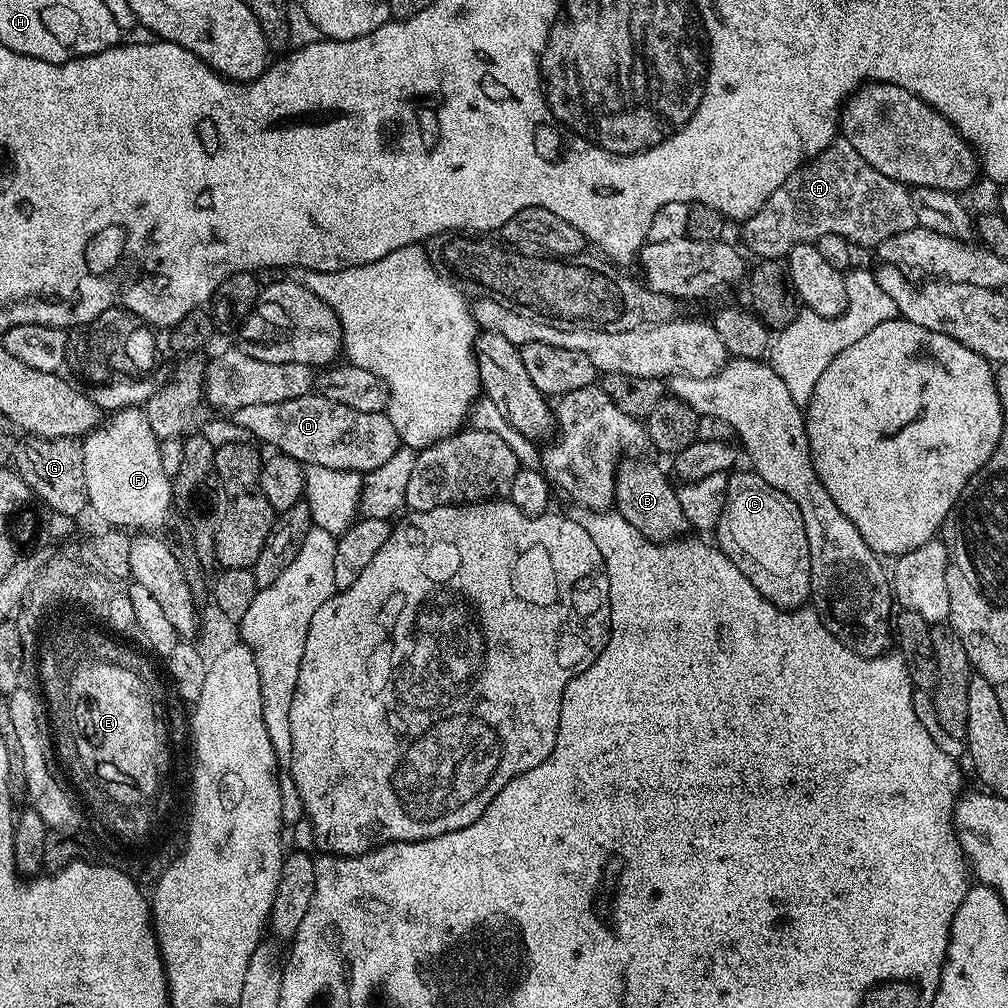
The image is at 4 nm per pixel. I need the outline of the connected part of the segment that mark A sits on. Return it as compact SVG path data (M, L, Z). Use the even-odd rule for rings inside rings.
M833 142L826 150L822 150L817 156L812 157L807 164L803 164L766 202L761 204L760 209L750 219L743 221L744 244L743 247L749 253L760 256L764 260L776 260L783 257L796 244L810 244L822 234L842 234L848 243L853 246L875 249L886 238L894 234L902 234L906 230L917 227L916 215L914 214L914 202L911 191L897 180L886 178L886 174L878 174L854 146L843 142Z

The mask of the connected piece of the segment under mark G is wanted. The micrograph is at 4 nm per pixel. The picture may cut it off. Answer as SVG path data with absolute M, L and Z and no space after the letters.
M25 435L16 445L14 468L32 489L33 497L53 508L53 513L76 518L83 508L89 507L84 446L79 439Z

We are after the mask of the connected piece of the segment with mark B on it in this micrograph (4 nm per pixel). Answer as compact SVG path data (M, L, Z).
M624 458L616 470L616 485L614 492L615 511L620 513L638 534L656 544L666 544L670 540L683 537L684 531L689 531L690 525L686 514L682 514L682 506L678 503L678 494L673 481L664 477L664 472L656 464L651 464L644 458Z

